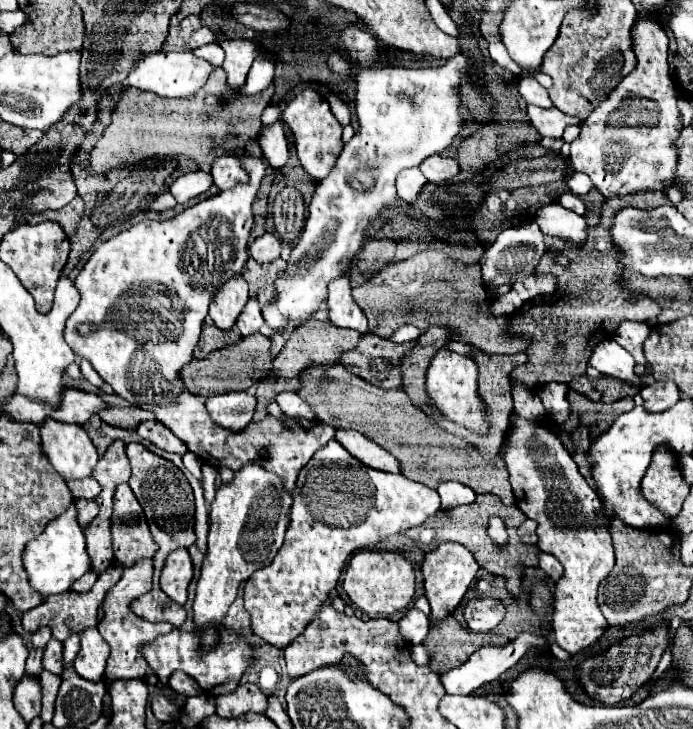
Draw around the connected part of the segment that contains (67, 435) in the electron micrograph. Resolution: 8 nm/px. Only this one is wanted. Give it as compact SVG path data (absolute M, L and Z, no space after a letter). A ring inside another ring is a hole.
M48 419L40 427L40 437L44 455L62 479L82 479L94 471L98 451L82 425L64 425Z

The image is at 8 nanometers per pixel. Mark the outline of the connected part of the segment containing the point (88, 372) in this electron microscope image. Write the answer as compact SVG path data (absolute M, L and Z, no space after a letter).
M86 359L80 361L80 371L82 371L82 377L84 377L88 383L92 383L94 387L100 387L100 389L102 389L102 387L106 385L106 383L100 379L100 375L92 369L92 365L90 365Z

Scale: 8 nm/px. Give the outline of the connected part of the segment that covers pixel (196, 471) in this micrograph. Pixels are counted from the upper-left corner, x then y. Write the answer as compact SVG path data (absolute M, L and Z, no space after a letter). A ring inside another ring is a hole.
M190 451L182 455L182 461L184 461L184 467L186 467L196 479L200 479L200 475L202 475L202 471L200 471L200 469L202 469L202 461L196 459Z

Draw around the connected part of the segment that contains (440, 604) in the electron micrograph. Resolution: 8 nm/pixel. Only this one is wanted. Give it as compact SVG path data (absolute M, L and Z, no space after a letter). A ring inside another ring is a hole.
M440 543L434 551L426 553L426 559L422 563L422 573L424 573L424 587L426 587L426 597L432 607L432 617L446 617L454 613L458 603L462 601L466 589L470 587L472 579L476 577L478 563L474 555L460 543Z

